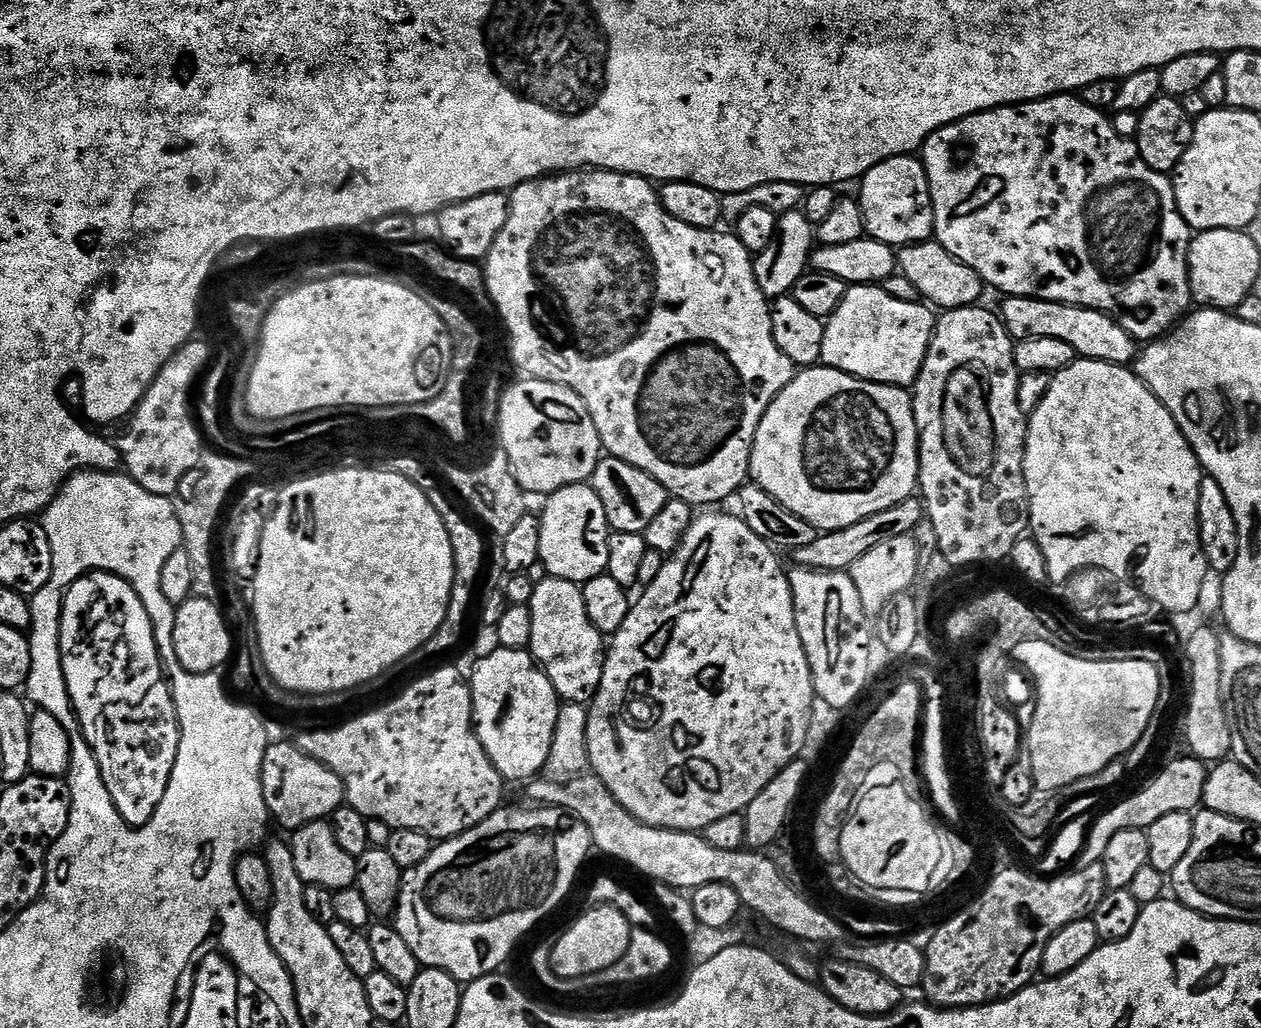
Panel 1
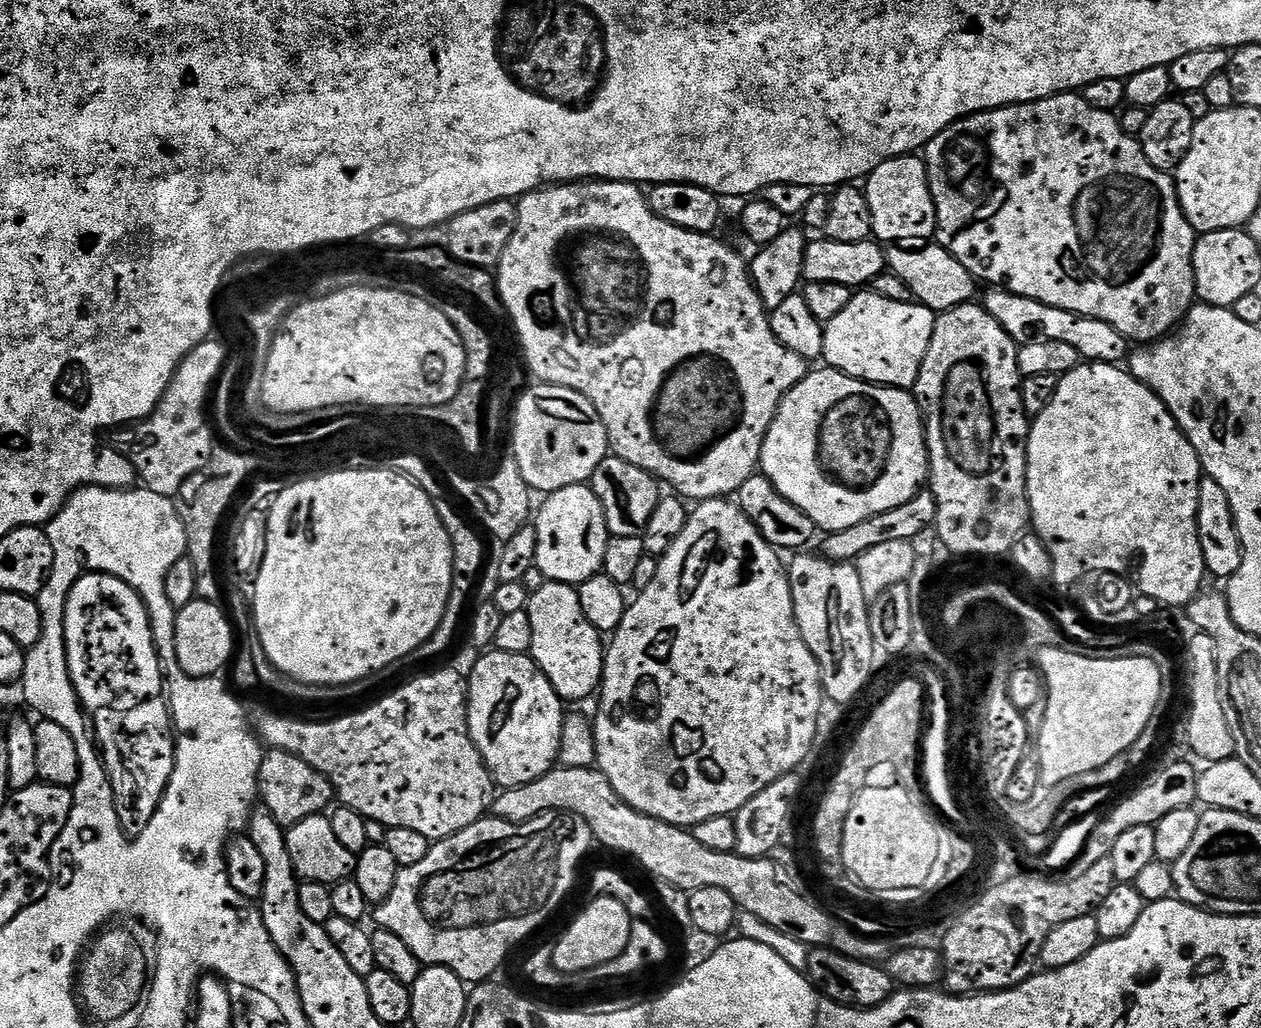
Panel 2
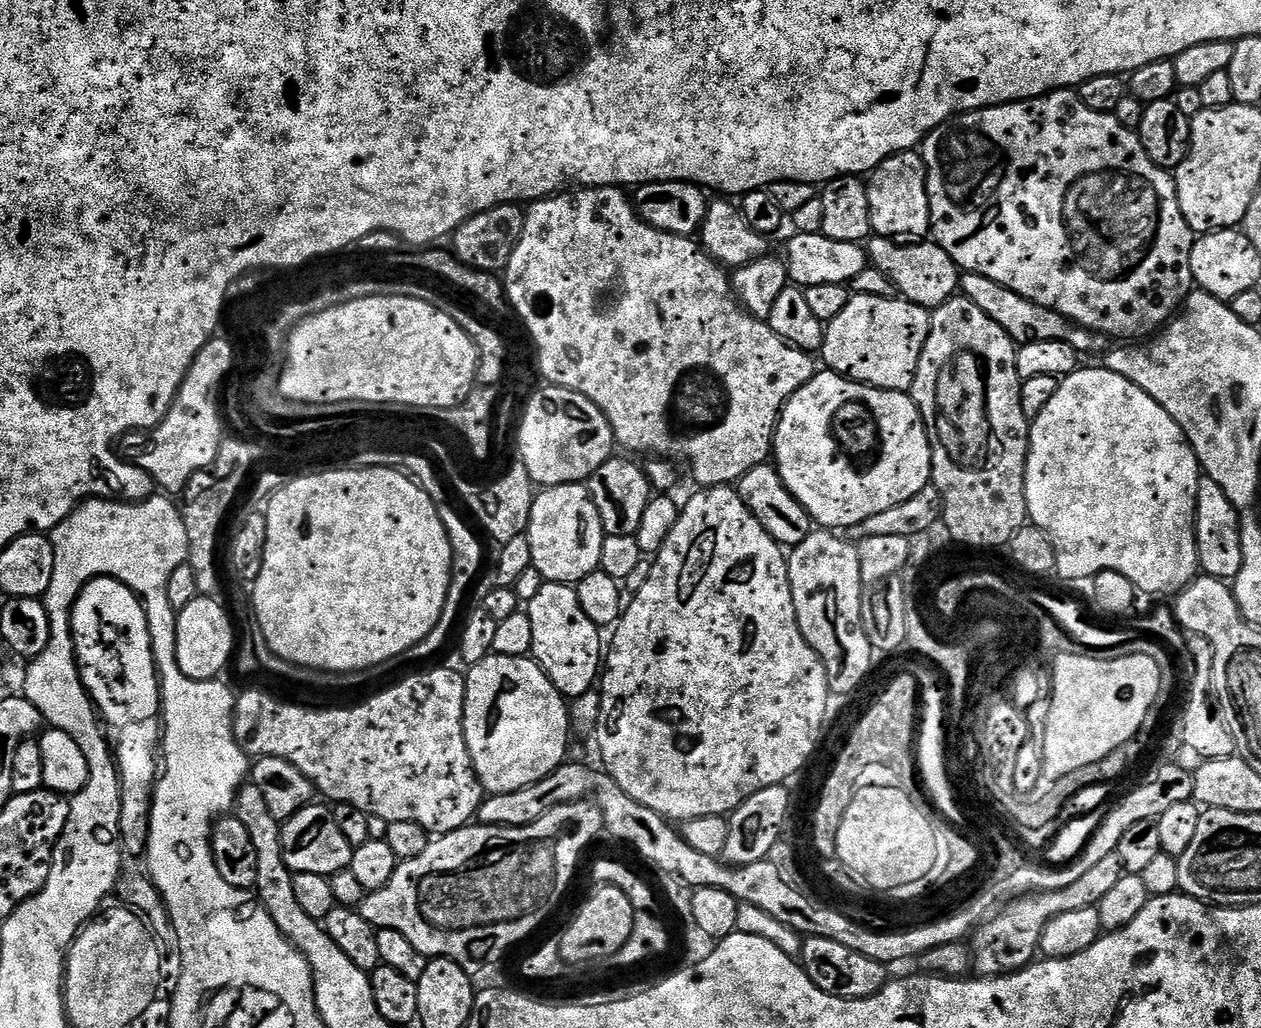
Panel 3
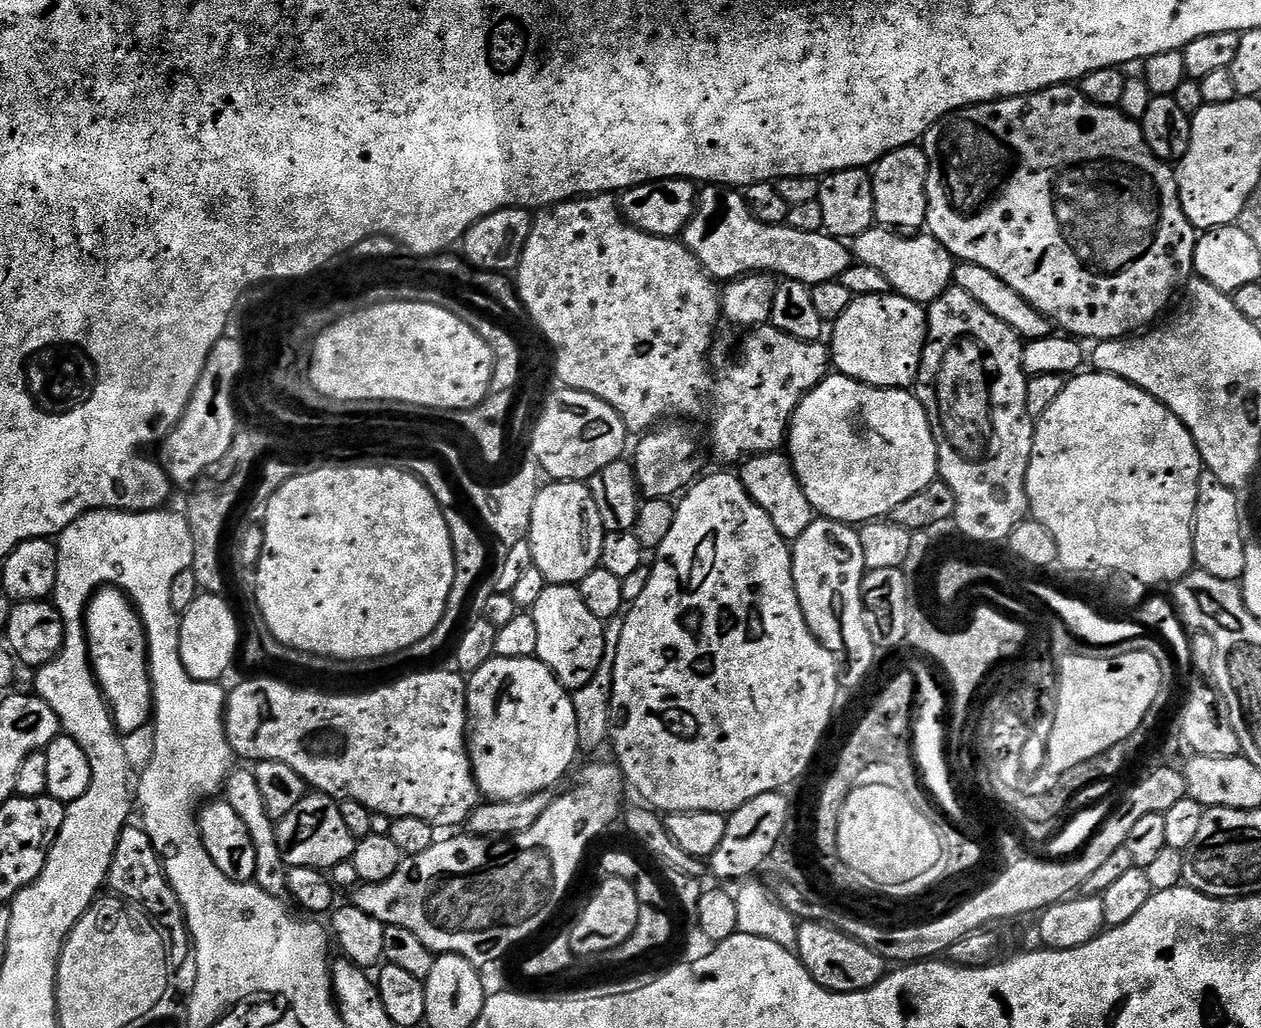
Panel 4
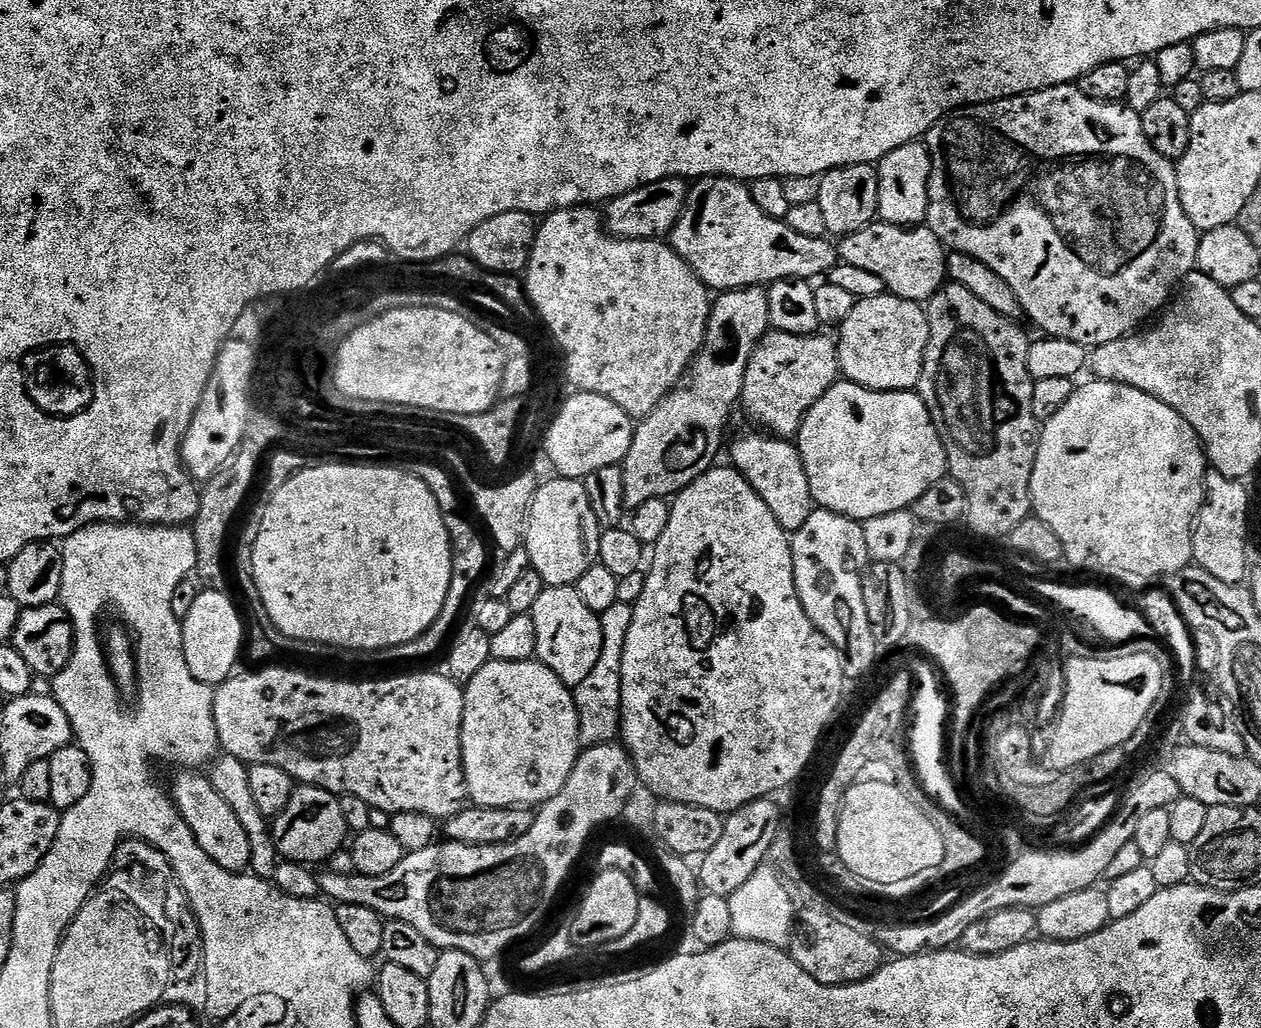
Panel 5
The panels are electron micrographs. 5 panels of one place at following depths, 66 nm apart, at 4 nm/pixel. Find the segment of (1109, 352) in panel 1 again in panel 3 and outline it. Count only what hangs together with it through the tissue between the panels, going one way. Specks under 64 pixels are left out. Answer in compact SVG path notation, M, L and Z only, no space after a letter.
M969 272L961 275L959 291L967 296L970 302L974 302L974 306L979 306L983 312L990 314L990 318L994 318L994 322L998 322L998 326L1002 326L1002 330L1006 330L1006 334L1010 334L1010 338L1016 341L1017 345L1029 344L1035 340L1061 340L1074 346L1077 354L1100 351L1103 353L1109 347L1109 337L1094 332L1091 328L1082 328L1079 324L1065 318L1062 313L1055 312L1053 308L1022 298L1022 294L982 274Z

